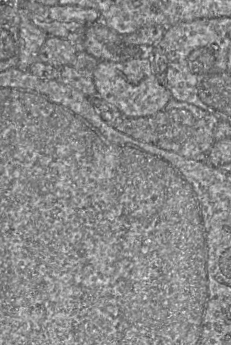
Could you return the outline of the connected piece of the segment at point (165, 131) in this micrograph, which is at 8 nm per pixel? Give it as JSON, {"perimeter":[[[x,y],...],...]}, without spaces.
{"perimeter":[[[98,95],[88,97],[100,116],[118,131],[141,142],[153,144],[159,148],[178,152],[189,137],[195,123],[193,115],[185,109],[162,110],[152,116],[128,117],[110,106]]]}

